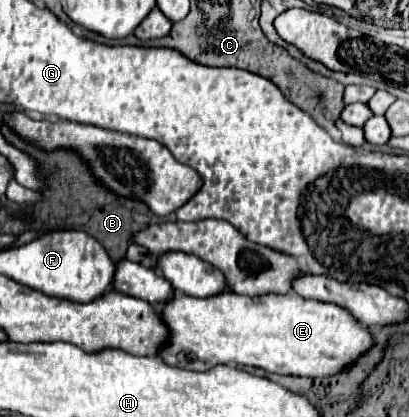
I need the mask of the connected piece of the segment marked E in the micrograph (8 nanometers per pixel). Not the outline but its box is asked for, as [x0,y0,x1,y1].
[160,292,374,378]

